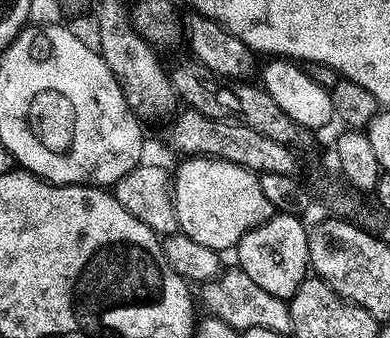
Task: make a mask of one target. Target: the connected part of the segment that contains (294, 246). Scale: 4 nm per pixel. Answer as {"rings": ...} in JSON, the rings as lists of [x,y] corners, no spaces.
{"rings":[[[276,213],[266,223],[242,235],[234,250],[234,256],[240,260],[237,261],[239,269],[250,275],[250,279],[254,279],[254,283],[258,283],[262,291],[275,297],[291,299],[310,273],[308,229],[300,220],[294,213]]]}

